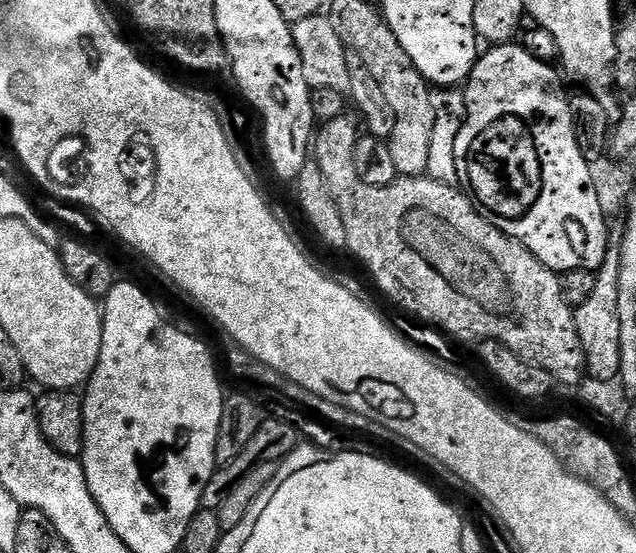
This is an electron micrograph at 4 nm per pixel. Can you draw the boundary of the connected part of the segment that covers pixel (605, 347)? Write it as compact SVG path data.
M607 244L604 263L596 270L596 288L592 296L574 309L574 326L586 356L589 376L596 380L615 380L620 371L620 251L617 244Z

